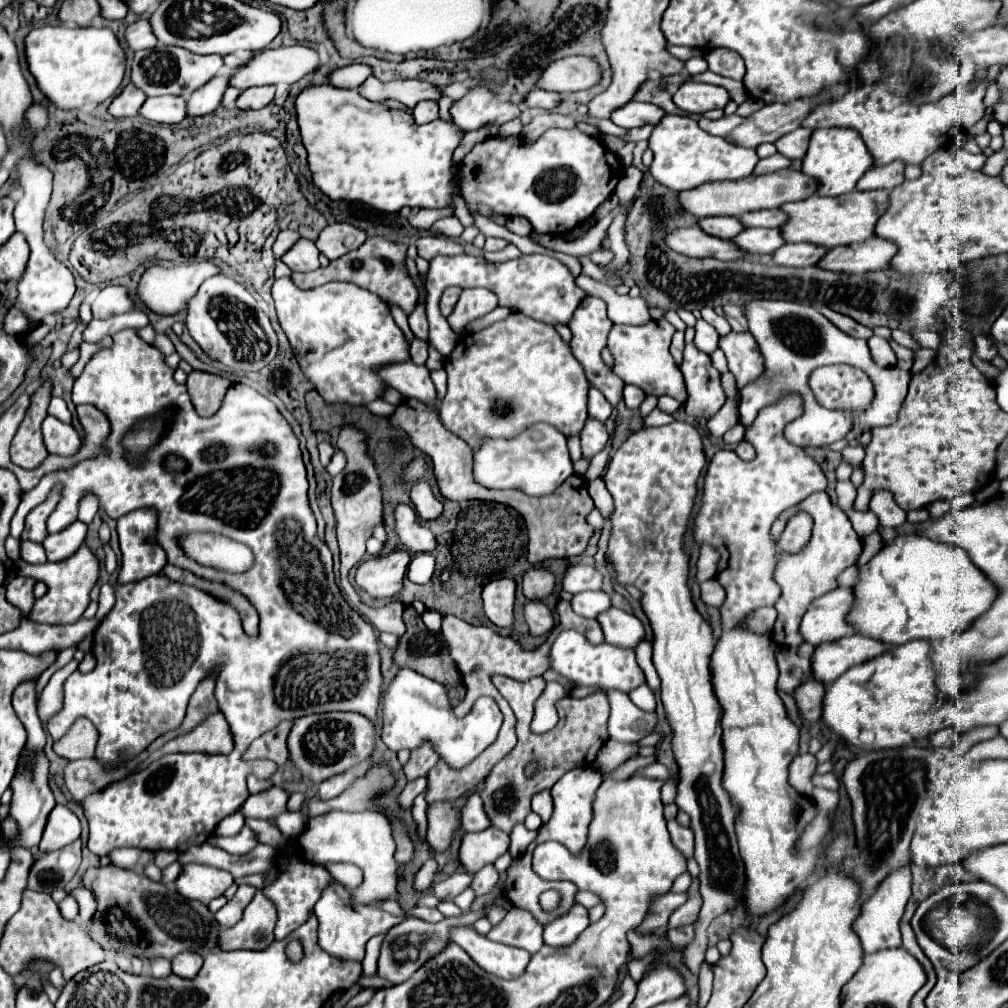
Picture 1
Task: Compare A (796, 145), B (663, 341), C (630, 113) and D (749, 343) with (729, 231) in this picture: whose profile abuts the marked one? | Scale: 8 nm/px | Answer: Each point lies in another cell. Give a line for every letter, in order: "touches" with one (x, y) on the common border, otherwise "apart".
A: apart
B: apart
C: apart
D: apart

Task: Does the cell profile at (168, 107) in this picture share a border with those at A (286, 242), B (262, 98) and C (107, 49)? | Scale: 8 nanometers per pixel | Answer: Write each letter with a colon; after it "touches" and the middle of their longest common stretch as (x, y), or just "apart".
A: apart
B: apart
C: apart

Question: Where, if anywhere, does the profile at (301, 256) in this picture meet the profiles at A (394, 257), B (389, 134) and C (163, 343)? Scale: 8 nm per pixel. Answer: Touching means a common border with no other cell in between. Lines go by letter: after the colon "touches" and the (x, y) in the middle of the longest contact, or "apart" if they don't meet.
A: touches (307, 271)
B: apart
C: apart

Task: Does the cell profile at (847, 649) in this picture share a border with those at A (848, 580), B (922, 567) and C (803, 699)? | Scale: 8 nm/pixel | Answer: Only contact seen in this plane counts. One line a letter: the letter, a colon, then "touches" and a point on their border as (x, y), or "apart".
A: apart
B: touches (875, 638)
C: touches (819, 681)

